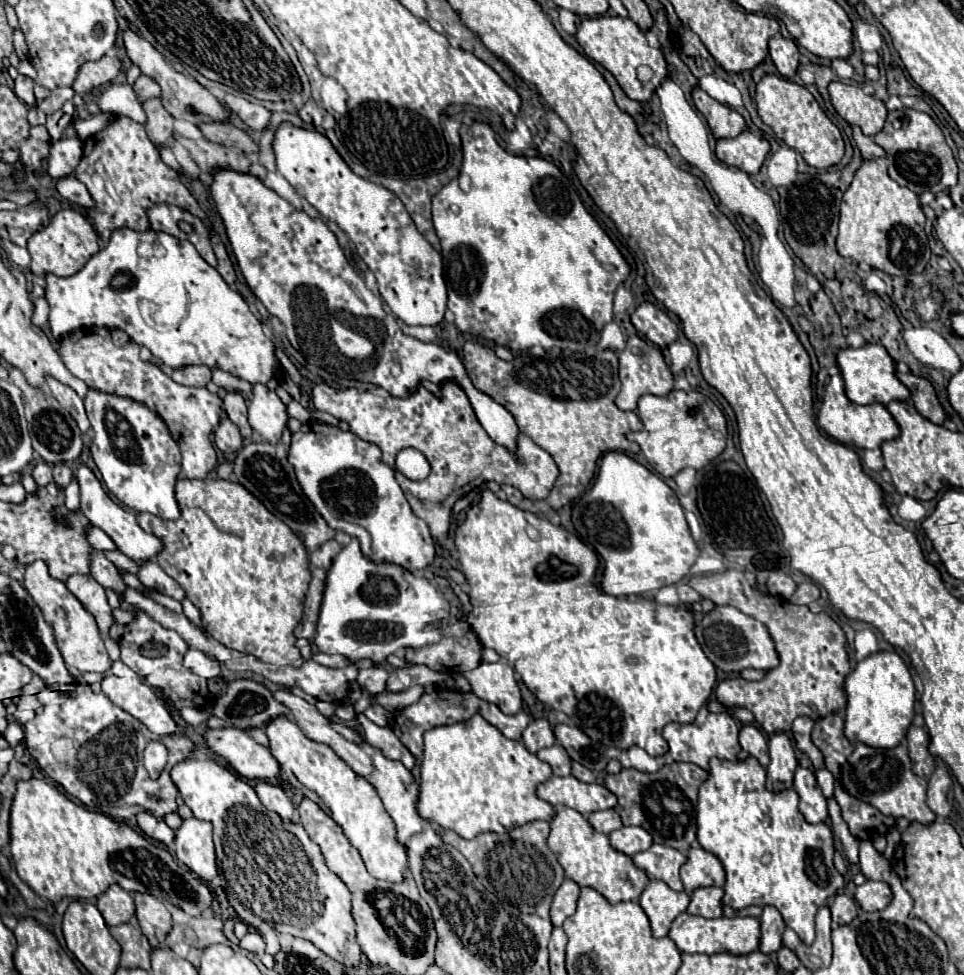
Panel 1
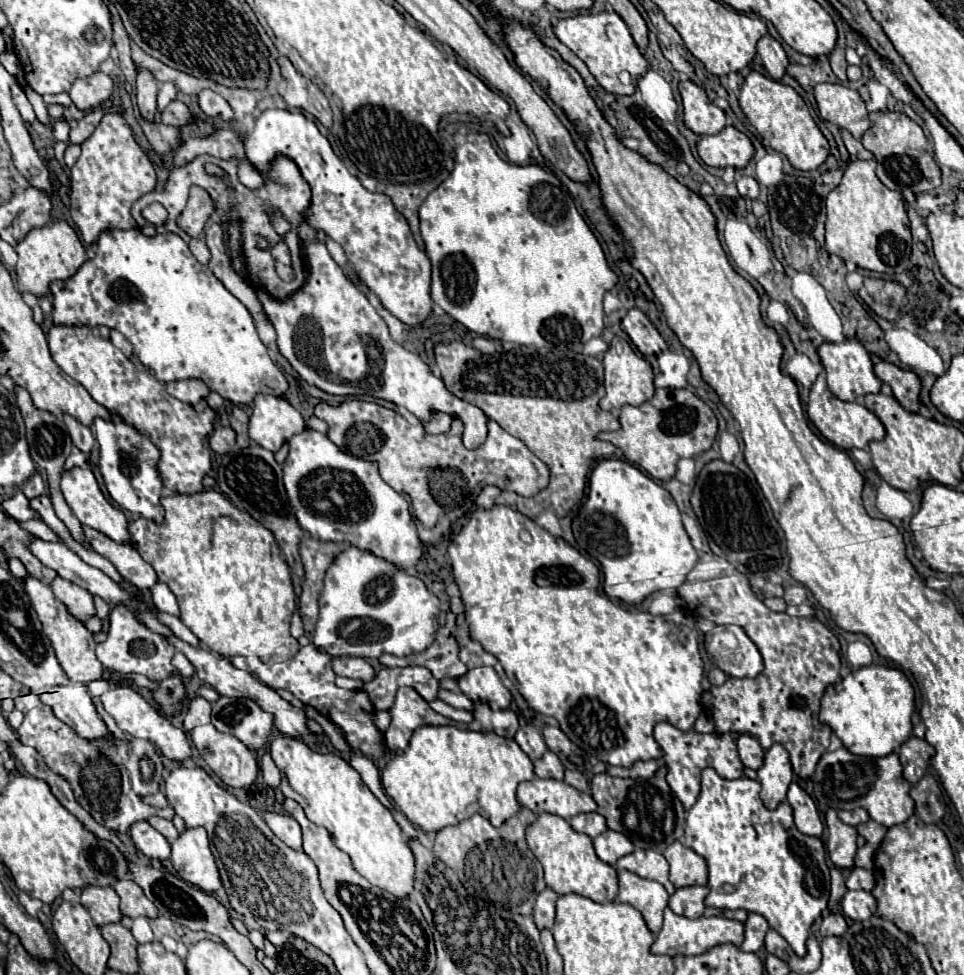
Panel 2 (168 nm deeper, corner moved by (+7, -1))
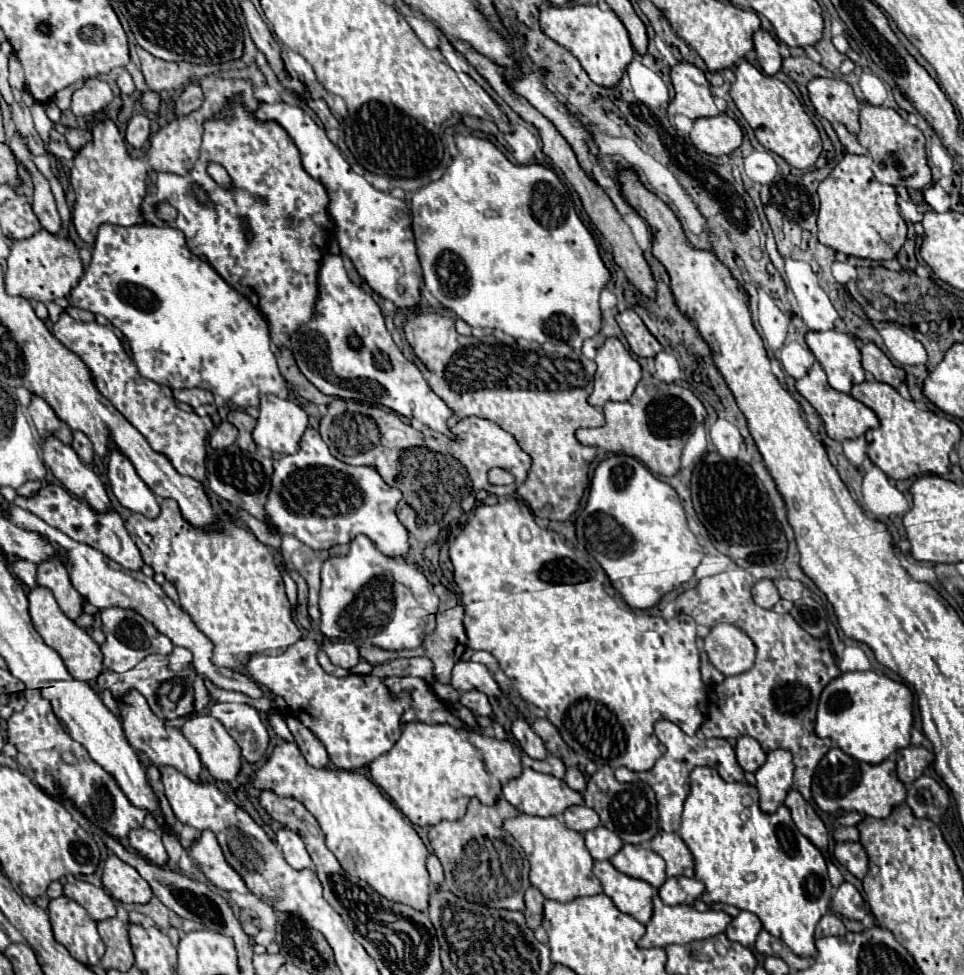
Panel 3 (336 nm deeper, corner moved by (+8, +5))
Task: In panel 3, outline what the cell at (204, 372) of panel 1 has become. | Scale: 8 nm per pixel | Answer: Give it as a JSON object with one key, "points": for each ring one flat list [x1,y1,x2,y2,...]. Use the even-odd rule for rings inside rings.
{"points":[[183,388,183,390,173,390,173,396,179,402,191,404,193,408,199,408,203,404,211,404,213,402,213,394,209,390,203,388]]}

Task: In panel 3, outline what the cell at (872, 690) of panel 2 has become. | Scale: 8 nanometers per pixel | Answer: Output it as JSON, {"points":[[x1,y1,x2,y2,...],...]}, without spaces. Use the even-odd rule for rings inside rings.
{"points":[[873,670,845,672,829,682,829,686,825,686,821,692,815,730,821,738,835,740,845,754,877,764,899,748,909,746,909,730,913,724,911,706,913,692,907,684,895,682,889,676]]}

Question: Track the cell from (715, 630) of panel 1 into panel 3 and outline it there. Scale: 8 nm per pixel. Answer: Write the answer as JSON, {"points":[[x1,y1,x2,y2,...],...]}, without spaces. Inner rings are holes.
{"points":[[717,624,705,638,705,652,723,676,735,676,753,668,757,648,741,628]]}

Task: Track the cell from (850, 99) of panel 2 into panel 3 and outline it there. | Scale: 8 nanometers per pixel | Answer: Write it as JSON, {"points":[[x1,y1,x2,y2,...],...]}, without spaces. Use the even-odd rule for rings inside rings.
{"points":[[813,78,807,88,819,116,829,122,845,124,845,128,853,134,859,132,859,100,845,80]]}

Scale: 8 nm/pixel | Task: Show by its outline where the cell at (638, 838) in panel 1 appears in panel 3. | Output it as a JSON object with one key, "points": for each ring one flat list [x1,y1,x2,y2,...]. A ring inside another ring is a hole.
{"points":[[597,826,583,834,587,850,595,860,609,860,613,854,617,854,623,848,623,842,617,834,607,830,605,826]]}

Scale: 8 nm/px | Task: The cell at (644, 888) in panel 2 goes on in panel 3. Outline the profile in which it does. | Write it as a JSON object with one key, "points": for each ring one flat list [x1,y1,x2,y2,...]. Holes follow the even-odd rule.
{"points":[[609,860,595,862,593,874,601,880,605,894,617,904,621,912,631,914,641,924,647,924,653,916,653,898,659,894,649,882,619,872]]}

